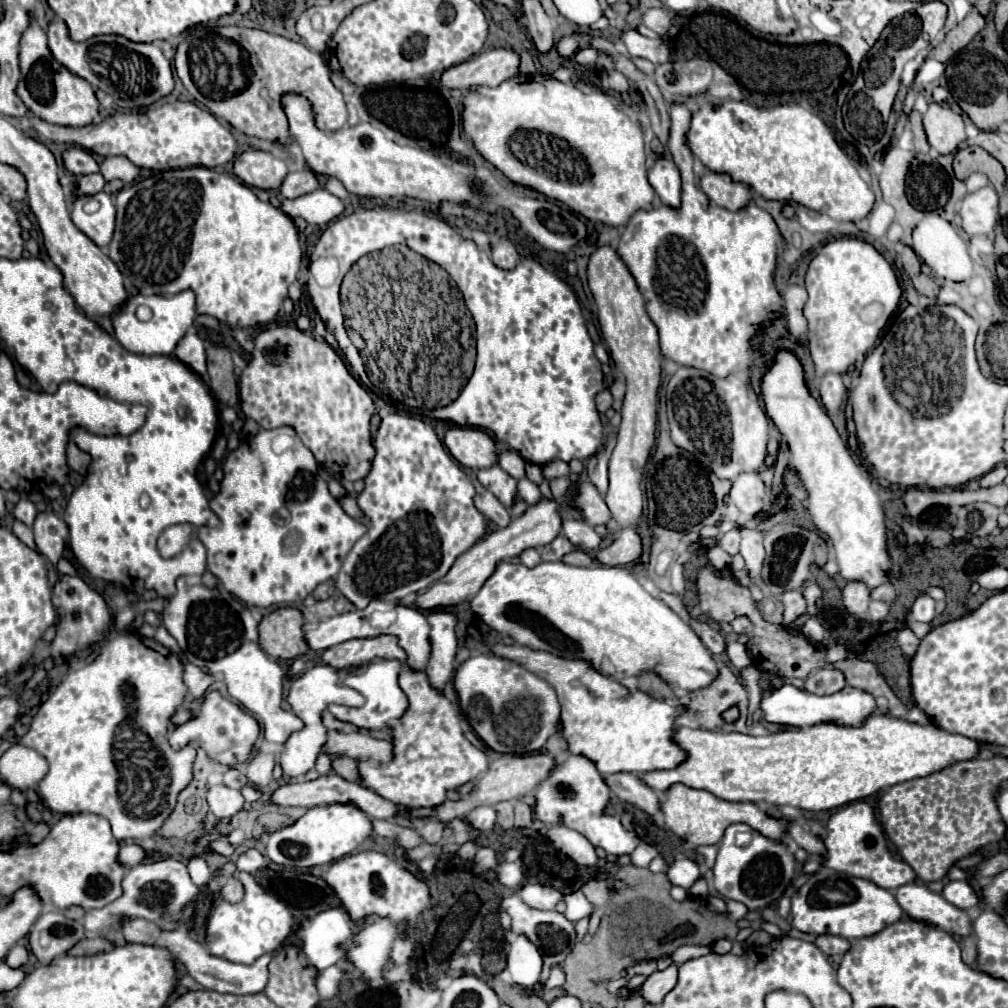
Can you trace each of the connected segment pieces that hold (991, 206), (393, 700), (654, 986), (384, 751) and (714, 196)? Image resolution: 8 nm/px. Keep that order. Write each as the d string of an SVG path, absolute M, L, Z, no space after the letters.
M984 187L970 193L962 201L960 209L962 229L968 235L986 235L998 223L998 195L994 187Z
M376 659L376 661L368 663L366 667L360 667L360 671L350 671L342 679L342 683L346 687L352 687L358 693L362 693L366 703L360 709L344 707L344 705L332 705L332 707L328 707L328 711L336 719L340 719L344 723L350 723L350 725L354 725L358 729L366 729L366 731L392 731L390 721L392 719L400 719L400 715L404 715L404 711L408 709L408 699L406 699L404 691L398 685L400 667L402 667L402 663L398 659Z
M672 963L670 967L652 973L642 985L640 985L640 995L644 997L644 1003L650 1005L660 1005L664 995L676 985L676 975L678 967Z
M328 731L328 743L324 743L324 751L328 755L346 755L354 761L374 759L378 763L392 761L392 741L376 739L370 733L362 731Z
M708 173L700 179L700 189L710 201L730 211L740 211L752 203L752 189L746 183L734 183L728 175Z

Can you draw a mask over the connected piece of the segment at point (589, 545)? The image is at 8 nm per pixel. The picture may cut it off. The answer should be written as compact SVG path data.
M564 519L562 535L568 537L568 541L582 551L592 551L600 545L600 535L588 523L578 519Z

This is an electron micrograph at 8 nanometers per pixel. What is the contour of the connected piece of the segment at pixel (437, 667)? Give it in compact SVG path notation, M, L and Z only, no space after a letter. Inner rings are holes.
M432 611L432 613L428 613L428 623L432 627L432 631L430 631L432 657L426 665L426 675L428 675L428 681L432 683L432 687L436 687L438 691L444 691L446 683L452 679L452 673L454 673L454 655L456 655L454 625L456 625L456 617L448 611Z

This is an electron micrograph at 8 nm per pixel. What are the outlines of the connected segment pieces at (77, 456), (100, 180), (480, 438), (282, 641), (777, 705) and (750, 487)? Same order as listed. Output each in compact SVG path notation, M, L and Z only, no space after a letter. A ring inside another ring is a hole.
M76 443L68 445L68 465L70 465L72 471L76 471L80 475L86 475L90 463L92 463L92 457L86 451L82 451Z
M100 173L84 175L84 177L80 177L76 191L80 191L80 195L84 195L84 197L90 197L90 195L100 193L102 187L104 187L104 183L106 183L106 181L104 181L104 177L102 177Z
M452 427L444 435L444 443L468 469L488 469L498 463L494 439L480 429Z
M280 607L258 623L258 643L274 659L294 659L308 651L302 635L302 613L292 607Z
M784 685L780 689L774 689L772 693L762 693L762 711L764 719L770 723L782 723L782 725L792 725L792 727L810 727L818 723L836 723L842 727L862 727L864 719L868 715L874 715L876 711L876 699L868 695L868 691L860 691L856 687L846 685L838 693L818 697L808 691L796 689L794 685Z
M750 473L739 475L732 484L727 495L728 503L736 505L742 512L739 517L754 515L762 511L762 497L764 497L765 485L759 476Z

